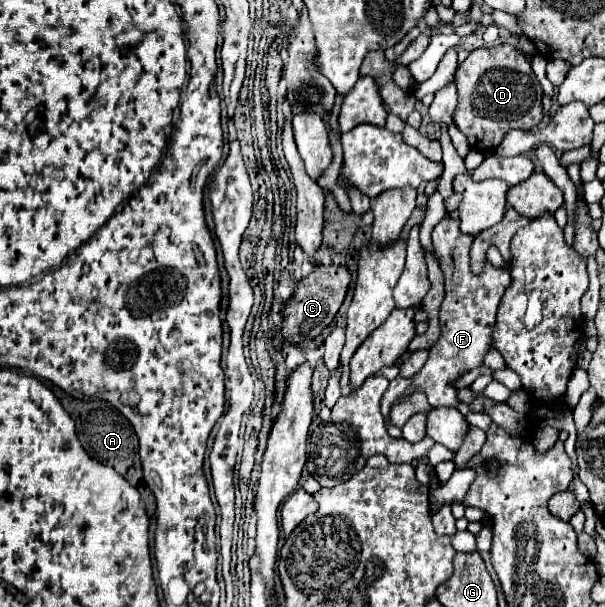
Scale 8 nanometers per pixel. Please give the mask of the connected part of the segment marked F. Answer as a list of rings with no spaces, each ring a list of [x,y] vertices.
[[[443,217],[435,229],[433,229],[433,247],[437,257],[441,259],[441,271],[445,275],[445,299],[439,309],[439,323],[441,323],[441,337],[439,341],[429,349],[427,363],[423,369],[411,377],[403,379],[397,377],[389,383],[383,399],[381,399],[381,413],[385,423],[391,423],[390,409],[393,399],[397,399],[409,385],[419,387],[431,407],[455,407],[457,405],[457,391],[455,387],[449,385],[449,381],[457,381],[459,373],[471,371],[481,367],[485,353],[489,351],[489,333],[493,331],[495,317],[497,317],[497,307],[501,303],[501,297],[509,285],[509,273],[505,267],[497,269],[489,263],[485,263],[485,269],[481,275],[473,275],[469,269],[469,247],[471,247],[473,237],[463,235],[459,231],[459,221],[455,217]]]

